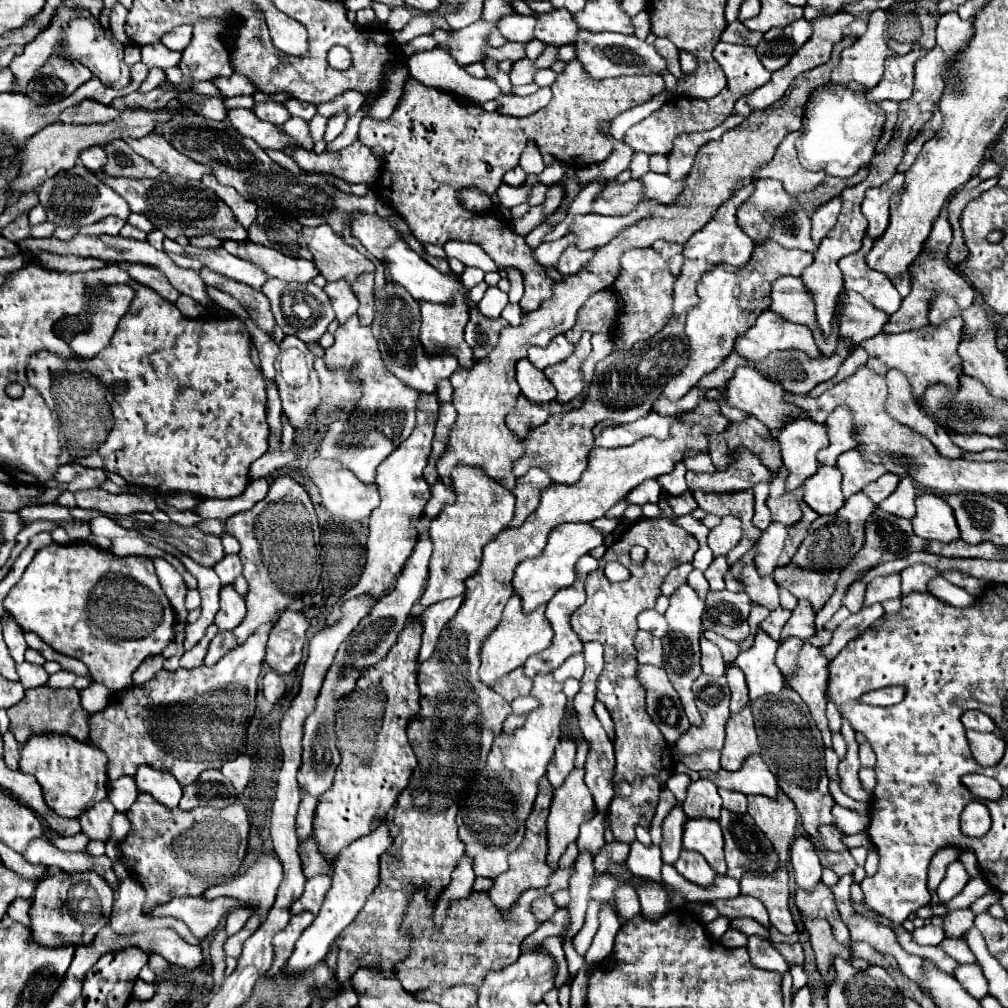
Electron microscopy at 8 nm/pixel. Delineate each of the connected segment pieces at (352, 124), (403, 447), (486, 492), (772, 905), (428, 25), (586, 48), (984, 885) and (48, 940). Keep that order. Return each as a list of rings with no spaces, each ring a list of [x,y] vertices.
[[[356,113],[356,117],[350,117],[346,123],[346,129],[332,141],[326,145],[328,153],[338,153],[340,149],[352,145],[358,139],[358,125],[360,125],[360,113]]]
[[[420,395],[418,401],[418,411],[416,411],[416,427],[412,431],[412,435],[402,441],[398,445],[398,449],[394,453],[390,453],[376,469],[376,487],[380,493],[380,505],[370,513],[368,517],[368,541],[366,541],[366,565],[364,571],[358,579],[358,583],[334,605],[332,613],[326,619],[326,627],[332,627],[340,621],[342,617],[342,603],[346,599],[352,597],[360,597],[360,595],[382,595],[392,587],[392,577],[396,577],[396,573],[400,571],[400,565],[404,565],[404,561],[408,559],[408,555],[414,549],[416,543],[416,529],[412,529],[410,519],[418,517],[424,511],[426,501],[430,499],[430,487],[422,477],[422,469],[426,467],[426,457],[430,453],[430,443],[434,437],[434,425],[436,425],[436,417],[438,417],[438,399],[436,395],[432,397],[424,397]]]
[[[456,469],[452,473],[456,503],[444,507],[442,513],[430,521],[430,537],[434,545],[434,555],[430,559],[430,573],[426,587],[420,597],[422,607],[430,607],[442,599],[450,599],[464,593],[464,577],[470,577],[478,571],[482,549],[492,541],[500,531],[508,529],[508,523],[514,517],[514,495],[508,489],[500,489],[496,481],[484,477],[480,469]]]
[[[778,867],[772,875],[754,875],[744,873],[740,879],[740,891],[742,895],[754,895],[758,897],[764,907],[768,909],[770,923],[784,935],[792,935],[796,931],[796,925],[792,921],[790,909],[788,909],[788,871],[784,867]]]
[[[422,15],[422,17],[412,17],[412,21],[402,29],[402,31],[394,31],[395,43],[401,45],[408,43],[412,39],[426,35],[426,33],[432,33],[436,27],[434,27],[434,19],[432,15]]]
[[[580,31],[580,37],[576,37],[578,47],[578,59],[582,61],[586,73],[592,79],[606,79],[606,77],[622,77],[622,75],[664,75],[668,71],[666,59],[656,51],[654,45],[634,37],[634,35],[622,35],[622,33],[588,33]]]
[[[982,877],[971,879],[963,890],[946,903],[942,903],[949,911],[970,907],[977,899],[990,891],[990,886]]]
[[[60,871],[46,875],[36,883],[36,891],[32,899],[32,909],[30,909],[32,939],[38,945],[50,949],[68,947],[68,945],[74,947],[88,945],[94,939],[94,935],[108,923],[112,901],[114,901],[112,889],[96,873],[68,875]]]

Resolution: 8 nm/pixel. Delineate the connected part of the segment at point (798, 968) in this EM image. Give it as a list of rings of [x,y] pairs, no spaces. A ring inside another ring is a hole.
[[[792,965],[792,967],[790,967],[790,975],[792,975],[792,979],[794,979],[794,989],[804,987],[806,981],[808,981],[808,977],[806,977],[802,965]]]

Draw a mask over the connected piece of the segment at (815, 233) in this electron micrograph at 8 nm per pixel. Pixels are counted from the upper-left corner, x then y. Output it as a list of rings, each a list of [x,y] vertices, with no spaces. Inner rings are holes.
[[[834,197],[830,199],[828,203],[820,205],[814,215],[812,215],[812,239],[814,243],[818,245],[828,233],[830,229],[836,225],[838,221],[838,215],[840,215],[840,209],[842,209],[842,199],[840,197]]]

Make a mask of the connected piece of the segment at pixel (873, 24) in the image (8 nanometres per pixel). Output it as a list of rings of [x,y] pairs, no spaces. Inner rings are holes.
[[[874,11],[870,15],[868,31],[840,55],[838,67],[832,71],[832,83],[848,85],[852,79],[872,89],[880,83],[886,57],[894,55],[888,47],[888,15],[886,11]]]

